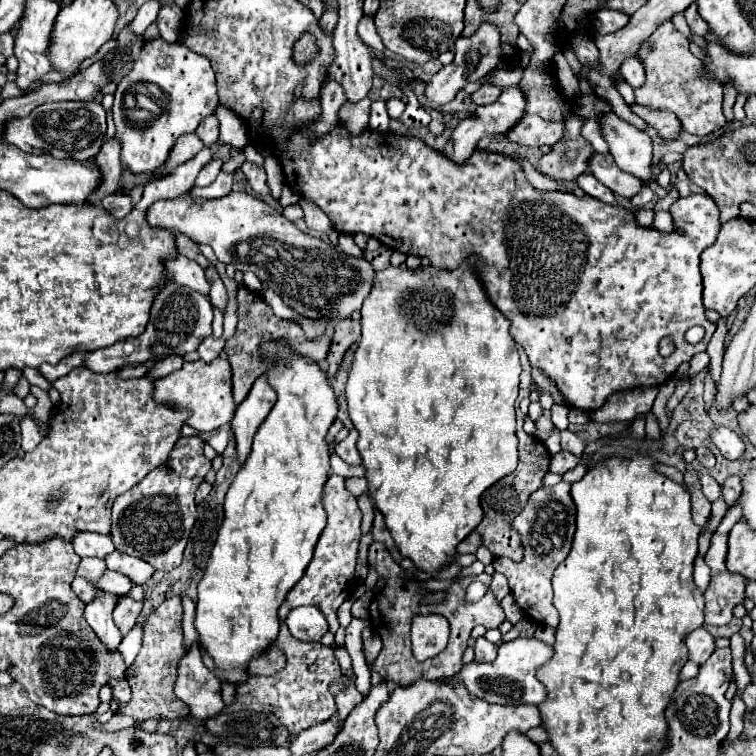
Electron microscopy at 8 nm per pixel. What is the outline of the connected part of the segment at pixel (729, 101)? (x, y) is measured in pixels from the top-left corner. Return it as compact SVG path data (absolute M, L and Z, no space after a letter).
M724 84L724 114L728 118L728 122L734 122L734 114L732 114L732 106L736 102L736 90L732 84Z

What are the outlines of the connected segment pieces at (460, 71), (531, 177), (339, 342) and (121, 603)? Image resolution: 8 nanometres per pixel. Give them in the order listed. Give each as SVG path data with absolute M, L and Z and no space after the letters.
M480 24L480 28L472 36L460 36L456 40L454 60L448 66L444 66L438 74L434 74L434 78L426 84L424 96L434 104L444 106L444 104L452 102L456 98L456 94L464 90L466 84L480 80L492 68L496 68L500 64L500 58L502 58L502 48L500 48L500 32L498 32L496 24Z
M513 158L513 160L520 162L524 170L527 181L537 190L540 190L541 192L568 191L563 185L556 184L557 183L556 181L550 179L548 176L539 173L529 162L520 160L519 158Z
M344 318L344 320L336 320L334 322L334 336L332 336L332 344L330 344L328 356L326 356L326 362L328 362L326 374L328 374L328 378L336 376L344 352L358 338L360 338L360 322L358 320Z
M122 596L114 608L114 622L118 626L118 630L122 632L122 636L126 636L134 626L136 626L136 618L142 610L142 602L132 600L130 596Z

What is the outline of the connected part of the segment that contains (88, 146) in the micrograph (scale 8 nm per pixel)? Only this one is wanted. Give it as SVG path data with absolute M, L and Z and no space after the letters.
M46 102L20 120L6 124L4 140L24 152L48 152L56 158L88 160L94 158L104 144L106 112L98 102Z

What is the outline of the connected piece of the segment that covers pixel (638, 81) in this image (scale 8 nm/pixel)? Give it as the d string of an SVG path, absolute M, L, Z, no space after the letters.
M634 56L634 58L628 58L622 66L620 66L620 72L622 76L626 78L626 82L632 86L632 88L640 88L644 82L646 82L646 74L644 74L644 66L642 62Z

